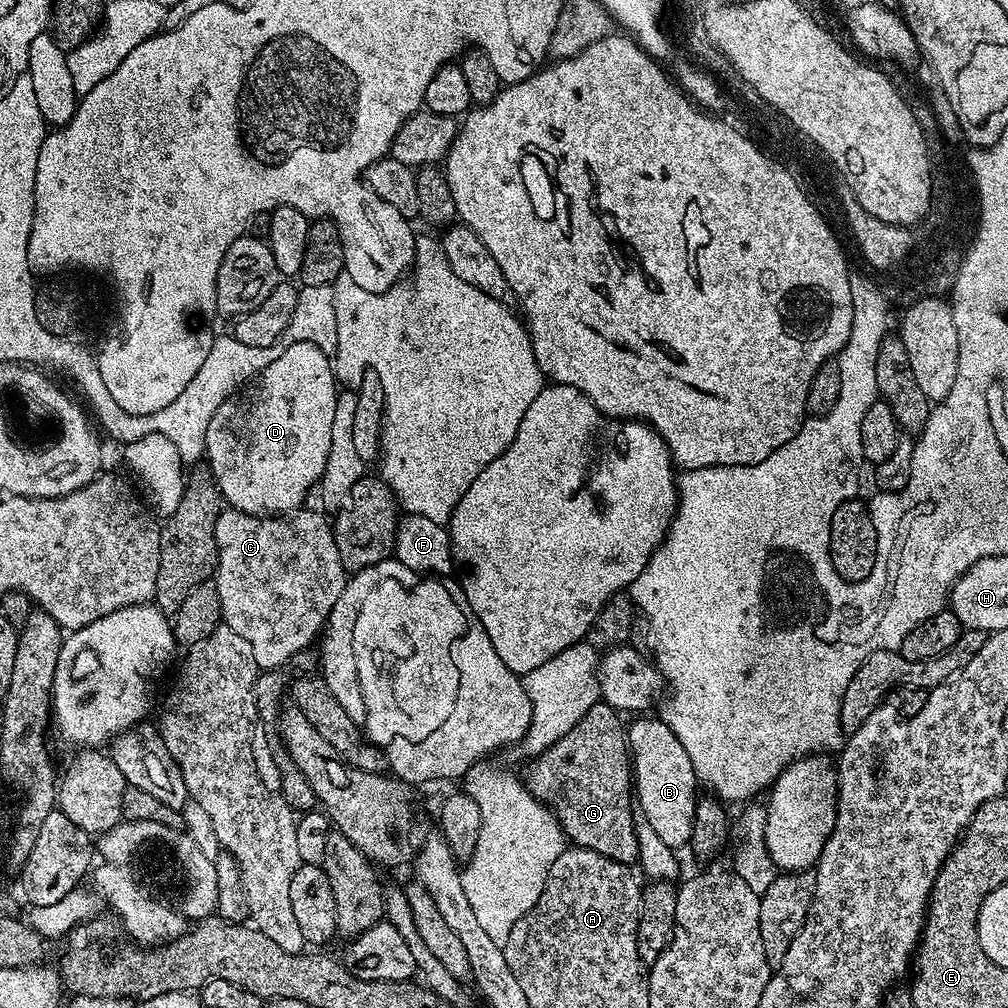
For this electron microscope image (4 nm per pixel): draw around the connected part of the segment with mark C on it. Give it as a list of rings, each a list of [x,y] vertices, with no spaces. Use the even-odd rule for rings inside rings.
[[[225,507],[216,523],[216,545],[218,546],[220,561],[216,564],[214,579],[220,599],[222,622],[226,626],[230,626],[230,630],[234,630],[234,634],[239,634],[242,638],[246,638],[246,642],[250,642],[250,650],[254,650],[254,662],[262,670],[276,668],[279,664],[286,663],[287,660],[291,661],[299,652],[305,651],[309,647],[308,643],[312,639],[315,641],[321,635],[324,625],[328,623],[330,610],[334,610],[334,602],[338,602],[338,594],[342,594],[344,589],[346,569],[338,554],[338,546],[332,533],[333,525],[330,523],[329,517],[323,511],[320,511],[321,513],[304,511],[297,510],[282,516],[251,516],[238,511],[236,508]]]

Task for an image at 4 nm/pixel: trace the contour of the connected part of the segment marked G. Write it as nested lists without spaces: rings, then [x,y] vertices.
[[[603,702],[589,703],[586,714],[582,714],[580,721],[570,730],[566,730],[566,734],[562,734],[562,738],[558,738],[558,742],[554,742],[554,746],[550,746],[544,752],[535,753],[535,755],[529,759],[532,761],[529,762],[528,769],[525,770],[524,776],[522,772],[522,784],[523,787],[524,784],[528,787],[528,792],[534,799],[541,800],[544,804],[549,804],[549,806],[556,811],[556,816],[554,816],[555,823],[559,824],[560,828],[564,831],[565,837],[567,837],[575,847],[594,850],[598,854],[602,854],[619,864],[632,866],[640,859],[640,855],[638,854],[638,834],[636,833],[637,813],[634,811],[634,773],[628,750],[626,724],[625,721],[622,722],[620,719],[622,719],[621,713],[611,708],[610,705]]]

